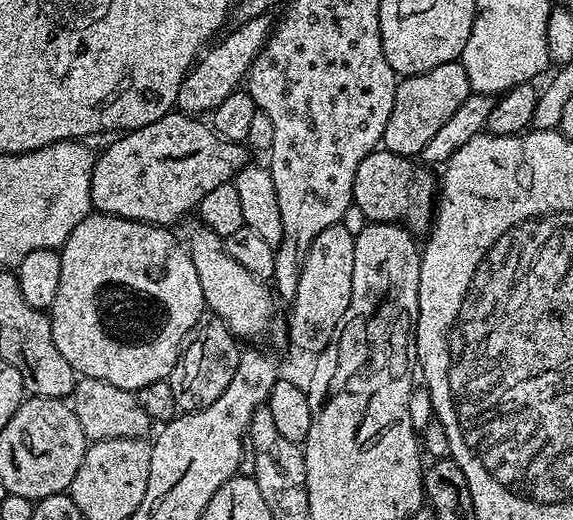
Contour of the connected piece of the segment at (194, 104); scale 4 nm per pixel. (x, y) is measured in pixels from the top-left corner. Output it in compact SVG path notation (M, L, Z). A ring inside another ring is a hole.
M265 16L243 21L237 24L234 27L236 29L232 30L226 38L223 36L221 40L203 52L182 81L178 92L177 108L187 115L202 115L198 113L206 115L216 107L220 107L220 103L224 103L228 95L235 93L245 82L256 55L260 55L267 39L270 38L272 28L270 20L269 16Z

